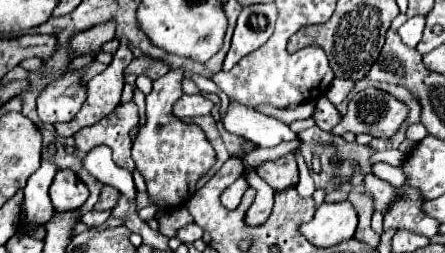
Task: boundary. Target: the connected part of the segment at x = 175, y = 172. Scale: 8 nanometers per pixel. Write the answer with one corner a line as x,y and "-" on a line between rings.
169,70
153,82
153,90
145,98
147,118
133,142
133,160
147,182
147,194
151,204
157,206
157,216
185,206
193,192
197,192
199,178
217,162
217,154
205,132
197,124
185,124
173,116
173,104
183,96
181,80
183,70

